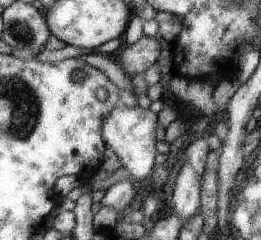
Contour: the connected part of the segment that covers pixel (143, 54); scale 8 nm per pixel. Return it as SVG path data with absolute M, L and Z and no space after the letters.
M143 35L122 50L119 67L126 75L144 73L155 64L158 55L159 45L154 36Z

